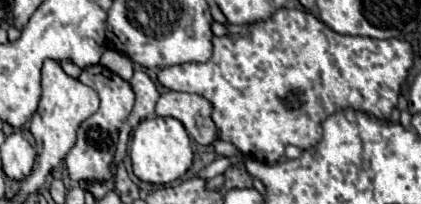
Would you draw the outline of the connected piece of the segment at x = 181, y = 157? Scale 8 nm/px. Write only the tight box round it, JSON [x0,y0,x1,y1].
[130,118,192,184]

